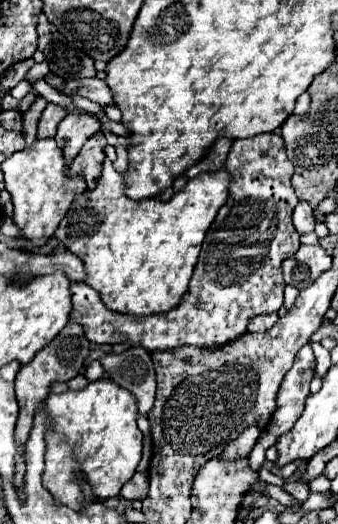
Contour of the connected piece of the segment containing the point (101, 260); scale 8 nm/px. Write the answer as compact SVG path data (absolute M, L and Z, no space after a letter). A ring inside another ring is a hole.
M105 160L97 188L91 192L87 190L81 198L73 202L67 216L61 220L55 238L59 238L65 248L83 262L87 274L85 284L101 294L101 300L109 310L133 316L169 312L179 304L181 296L189 288L189 280L193 274L193 266L197 264L203 238L219 208L227 200L227 186L229 174L227 170L219 170L215 174L201 174L189 180L187 186L169 202L161 202L159 198L135 202L125 196L123 176L113 168L109 160Z

